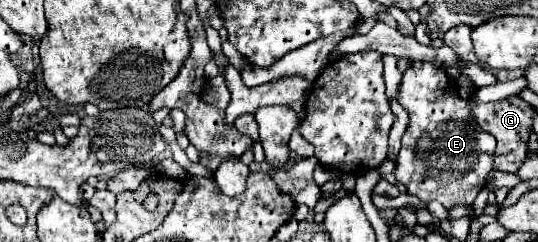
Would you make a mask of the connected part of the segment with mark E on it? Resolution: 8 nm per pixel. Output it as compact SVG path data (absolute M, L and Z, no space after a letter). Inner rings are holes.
M419 60L403 74L397 100L409 112L409 126L397 156L397 180L423 202L437 200L445 208L471 206L487 186L495 152L495 138L481 130L471 114L473 100L459 96L457 84L445 70Z

